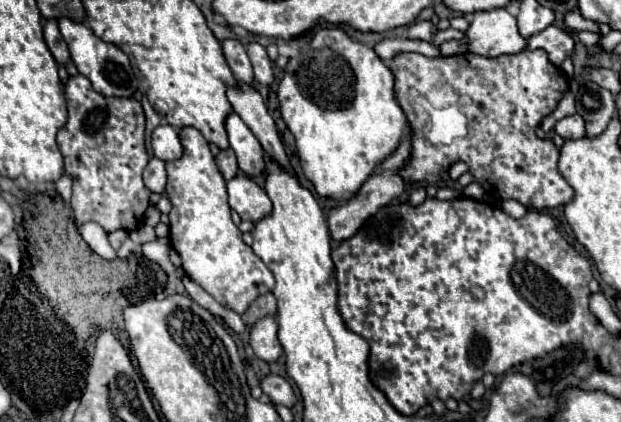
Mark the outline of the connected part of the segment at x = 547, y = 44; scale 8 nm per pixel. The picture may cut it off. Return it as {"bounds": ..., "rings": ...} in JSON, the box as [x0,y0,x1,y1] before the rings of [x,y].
{"bounds":[527,26,575,68],"rings":[[[549,26],[547,30],[539,32],[537,36],[531,36],[529,42],[527,42],[527,48],[545,50],[549,54],[549,60],[559,68],[561,62],[567,56],[571,56],[571,52],[575,48],[575,40],[573,40],[569,30],[557,28],[557,26]]]}

